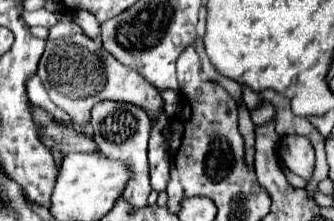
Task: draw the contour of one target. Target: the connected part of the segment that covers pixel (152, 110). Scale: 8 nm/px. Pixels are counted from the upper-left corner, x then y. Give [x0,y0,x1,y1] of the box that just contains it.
[39,35,169,193]

